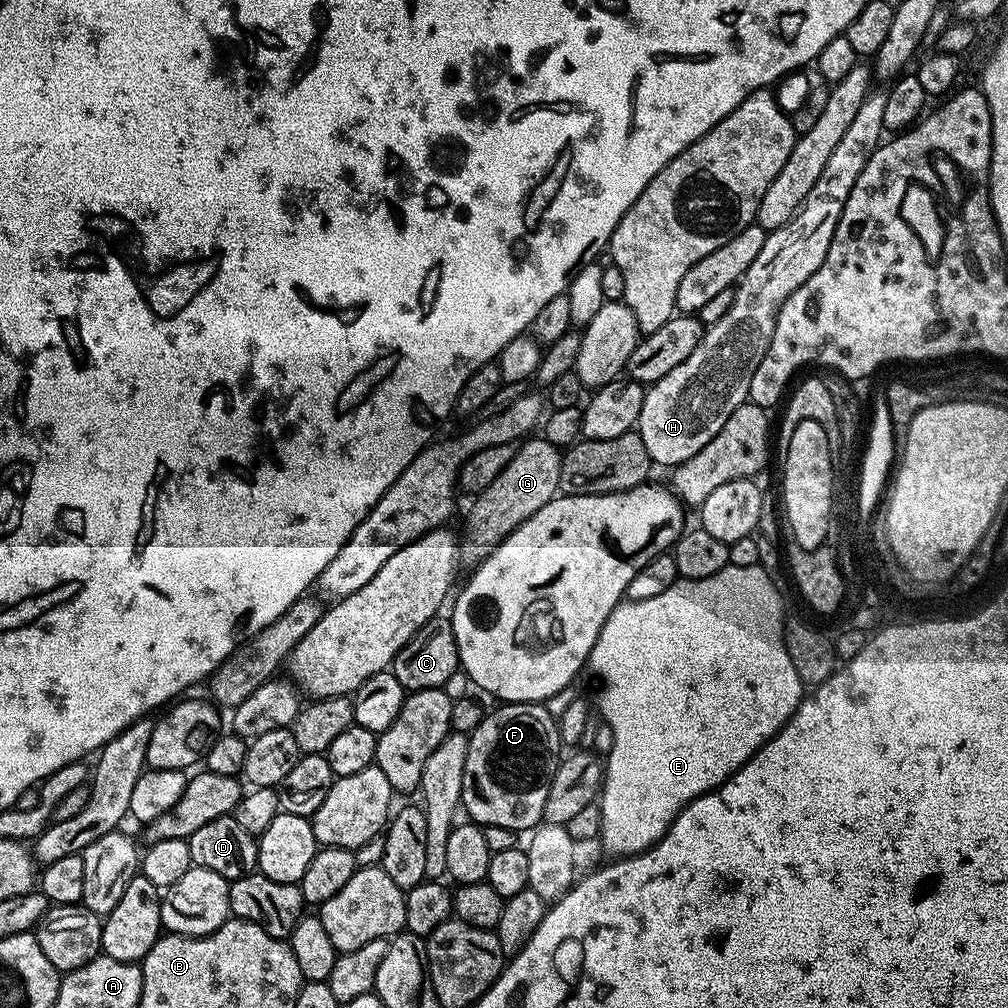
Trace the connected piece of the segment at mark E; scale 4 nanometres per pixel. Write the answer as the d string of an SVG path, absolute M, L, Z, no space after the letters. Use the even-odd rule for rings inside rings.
M729 563L722 570L718 570L718 574L710 574L710 578L677 578L655 598L625 599L612 611L610 618L606 618L598 634L598 642L594 642L590 650L586 668L589 673L592 671L592 676L596 679L596 704L604 715L601 716L603 723L608 724L614 734L614 746L606 754L598 805L600 804L600 836L610 851L617 852L617 857L635 856L638 850L647 850L657 844L681 808L685 808L694 798L714 792L721 784L725 784L767 740L772 739L783 728L804 699L806 686L798 678L798 670L794 670L794 662L790 662L788 647L784 644L786 619L779 606L783 602L781 589L777 581L772 579L759 564L734 566Z

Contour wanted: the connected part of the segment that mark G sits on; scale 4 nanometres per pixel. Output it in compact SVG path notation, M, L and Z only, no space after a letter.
M528 438L516 448L514 458L506 466L506 470L502 470L502 474L498 478L494 478L494 482L490 482L490 486L486 486L484 492L479 493L475 497L476 500L472 504L472 509L468 512L468 521L464 524L464 536L462 532L462 552L465 557L468 556L472 562L479 561L488 555L496 545L501 544L506 537L511 534L515 528L522 522L526 522L526 518L530 518L538 510L542 510L542 506L546 506L546 502L556 499L560 492L560 458L561 449L556 447L545 438L532 440Z

